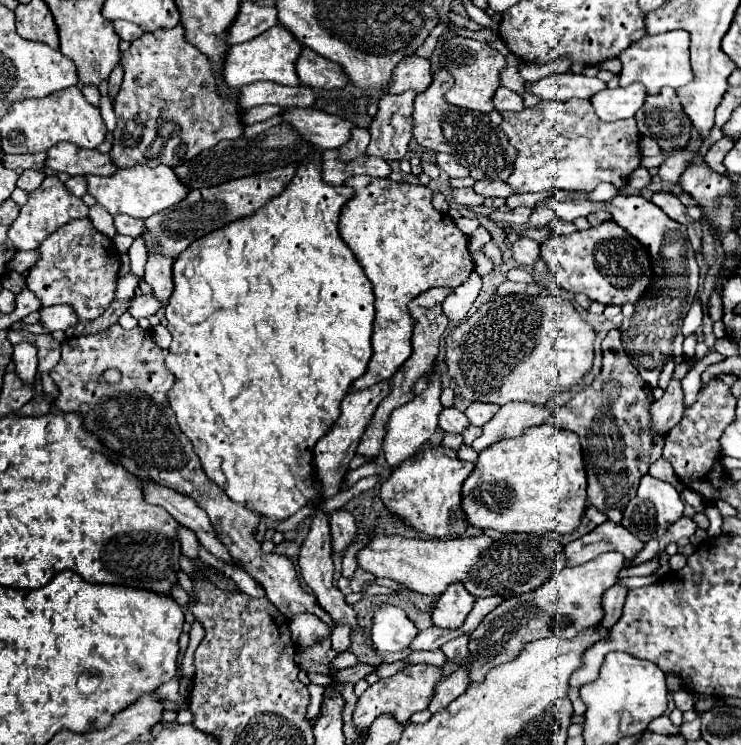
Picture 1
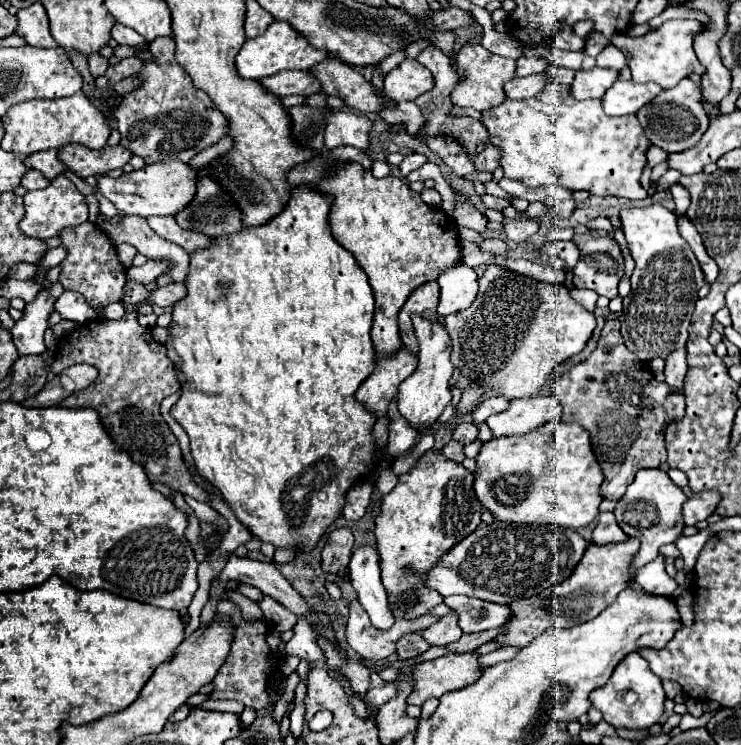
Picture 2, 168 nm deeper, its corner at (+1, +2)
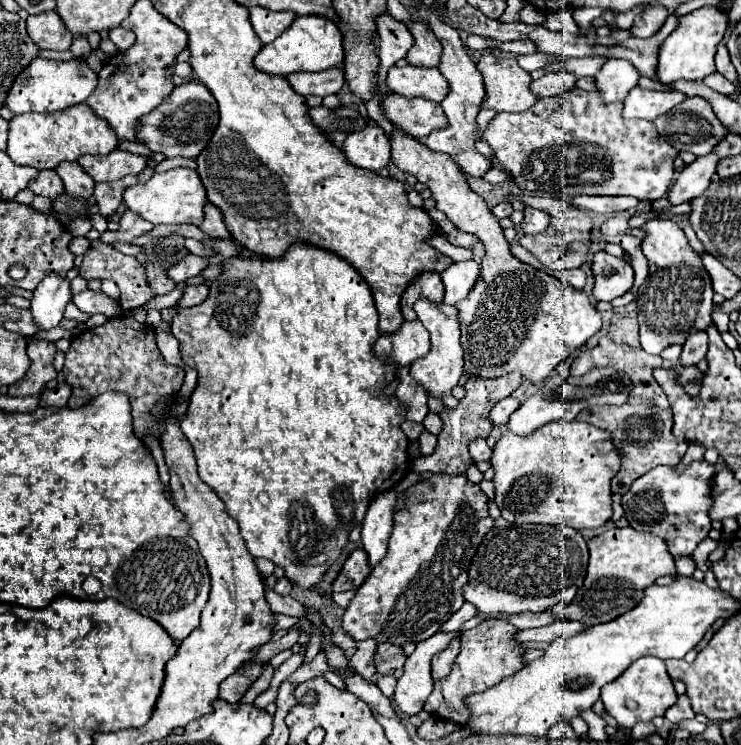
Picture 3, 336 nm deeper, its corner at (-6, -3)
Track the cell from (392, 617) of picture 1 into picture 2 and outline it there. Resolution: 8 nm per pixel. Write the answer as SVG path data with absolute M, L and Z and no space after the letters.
M362 546L354 550L352 560L348 564L348 574L360 604L370 616L370 622L378 630L392 628L394 612L388 604L388 592L380 578L380 564L376 550L370 546Z

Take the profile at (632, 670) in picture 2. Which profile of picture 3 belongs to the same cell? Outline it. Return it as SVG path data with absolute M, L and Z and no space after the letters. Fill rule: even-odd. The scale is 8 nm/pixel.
M641 657L617 681L611 681L611 683L607 683L601 689L601 699L605 703L605 709L617 719L619 725L633 727L639 721L651 721L655 717L665 715L665 711L677 701L677 693L675 693L675 687L673 687L671 677L667 675L665 663L659 661L657 657ZM627 699L637 701L637 709L635 711L629 711L625 707Z

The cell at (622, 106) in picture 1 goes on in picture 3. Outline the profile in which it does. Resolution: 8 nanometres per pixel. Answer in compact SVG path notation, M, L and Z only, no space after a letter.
M635 87L625 99L623 117L655 121L663 113L669 113L675 105L683 103L685 97L687 95L679 93L679 91L655 91L655 89Z

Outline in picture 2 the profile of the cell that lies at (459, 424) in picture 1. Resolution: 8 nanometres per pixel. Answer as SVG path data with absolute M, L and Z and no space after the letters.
M460 422L454 426L454 432L452 432L454 440L462 442L462 444L468 444L472 442L476 436L478 436L478 428L474 424L468 424L468 422Z

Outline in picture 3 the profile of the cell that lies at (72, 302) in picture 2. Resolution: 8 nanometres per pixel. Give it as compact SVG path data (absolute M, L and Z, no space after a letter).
M85 289L77 295L73 295L73 303L77 305L79 311L87 313L87 315L105 315L107 319L109 317L119 317L121 315L121 307L119 307L119 301L115 301L113 297L105 295L103 291L91 291L91 289Z

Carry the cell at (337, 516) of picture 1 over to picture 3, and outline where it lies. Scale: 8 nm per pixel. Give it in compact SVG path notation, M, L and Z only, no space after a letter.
M355 549L349 559L345 561L339 577L333 583L333 591L349 591L349 589L359 589L365 579L369 577L371 567L367 567L367 553L363 549Z

